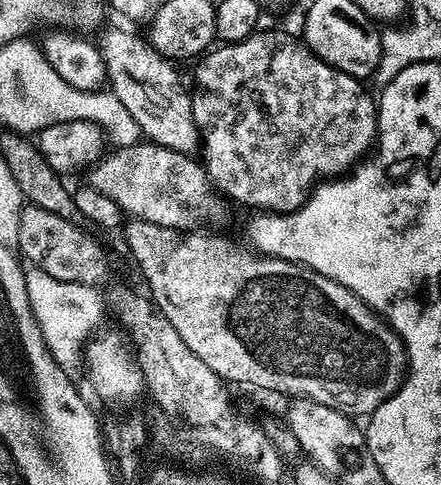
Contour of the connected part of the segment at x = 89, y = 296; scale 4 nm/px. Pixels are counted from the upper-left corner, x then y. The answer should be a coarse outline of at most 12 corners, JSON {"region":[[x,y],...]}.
{"region":[[23,272],[49,353],[74,372],[103,315],[100,288]]}

